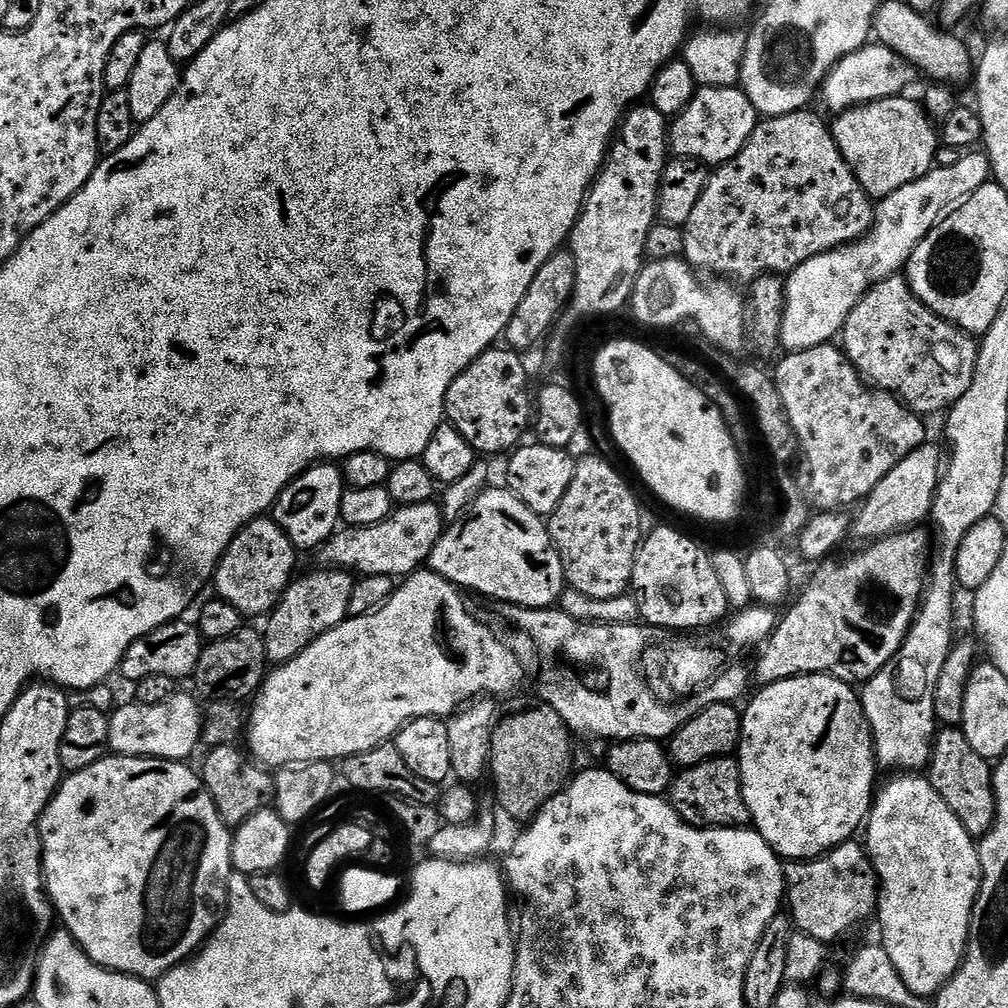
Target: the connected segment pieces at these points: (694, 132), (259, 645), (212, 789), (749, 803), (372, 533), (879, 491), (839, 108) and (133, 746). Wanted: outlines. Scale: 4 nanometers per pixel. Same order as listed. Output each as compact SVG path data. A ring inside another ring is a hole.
M697 87L692 101L671 121L668 129L671 155L695 160L704 166L719 166L742 151L757 123L757 112L739 87Z
M244 626L239 632L230 634L230 638L205 643L194 673L197 688L195 691L201 697L208 696L207 698L219 696L224 698L245 698L244 696L248 696L247 698L252 698L259 692L269 668L270 661L266 654L263 635L257 629L255 632L254 629Z
M227 744L203 753L202 787L214 802L218 814L229 826L244 824L255 812L267 809L274 796L274 776L243 747ZM241 748L241 749L240 749Z
M795 676L779 680L773 684L763 685L756 697L753 695L747 701L748 709L745 707L740 722L740 742L738 745L738 759L740 762L740 777L742 778L742 794L746 798L746 806L751 823L756 831L766 838L776 855L788 862L803 862L815 860L817 856L823 856L825 852L831 852L840 844L847 844L853 839L856 831L865 827L868 814L872 811L874 793L877 791L876 749L872 742L872 730L868 726L868 719L864 713L864 705L857 689L850 684L843 684L833 676Z
M427 500L414 506L397 507L382 522L374 526L341 527L319 549L325 565L342 568L346 572L363 578L388 576L407 578L425 567L428 555L437 551L440 535L444 533L446 521L439 503Z
M925 442L920 448L914 449L874 490L870 495L864 497L859 505L860 513L851 521L851 535L857 536L860 542L871 542L881 540L883 536L890 536L894 532L911 529L920 519L927 517L932 508L932 498L936 491L936 485L940 482L942 475L942 456L932 445Z
M869 42L863 48L846 54L828 71L828 77L820 85L818 96L824 99L832 114L839 114L856 108L860 104L869 104L875 100L889 100L905 91L904 87L912 80L914 69L894 50L875 42Z
M177 691L166 702L157 704L124 704L109 715L109 749L117 756L146 756L150 760L187 761L187 756L201 747L200 728L204 725L202 704L195 695Z

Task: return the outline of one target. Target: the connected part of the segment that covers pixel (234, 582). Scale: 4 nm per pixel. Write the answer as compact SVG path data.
M272 518L251 520L230 542L214 577L215 595L239 610L241 617L271 613L294 579L298 549Z

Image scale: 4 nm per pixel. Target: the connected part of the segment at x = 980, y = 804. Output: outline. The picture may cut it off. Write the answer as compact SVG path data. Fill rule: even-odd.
M948 726L937 731L932 745L932 759L926 765L926 775L932 781L934 790L950 806L950 810L962 822L962 826L974 838L987 837L996 821L996 797L992 791L994 768L983 760L974 746L965 738L963 731L956 726Z

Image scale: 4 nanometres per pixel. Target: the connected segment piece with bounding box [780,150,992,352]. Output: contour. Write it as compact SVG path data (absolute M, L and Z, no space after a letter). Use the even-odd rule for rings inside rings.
M980 150L961 154L958 162L941 163L925 174L924 179L915 180L902 186L902 190L894 190L894 194L883 197L875 205L872 228L865 236L853 244L844 244L841 248L818 254L787 273L788 285L784 284L782 288L784 317L780 330L781 345L788 352L801 352L833 343L843 333L846 318L869 288L897 275L907 265L916 244L926 238L935 224L940 223L941 213L945 211L944 204L963 204L981 186L989 183L991 174L987 155ZM926 206L941 212L916 212L916 208Z

